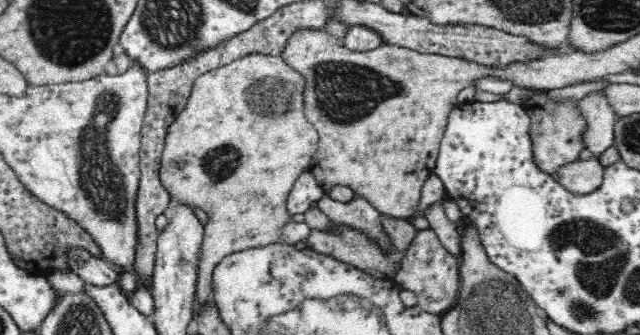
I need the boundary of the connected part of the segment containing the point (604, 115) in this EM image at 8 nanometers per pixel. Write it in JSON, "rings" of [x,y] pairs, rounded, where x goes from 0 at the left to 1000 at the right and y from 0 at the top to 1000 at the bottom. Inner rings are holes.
{"rings":[[[944,266],[919,278],[900,313],[917,367],[917,385],[911,397],[911,436],[928,472],[936,475],[952,439],[959,436],[959,376],[964,361],[961,334],[944,290]]]}

